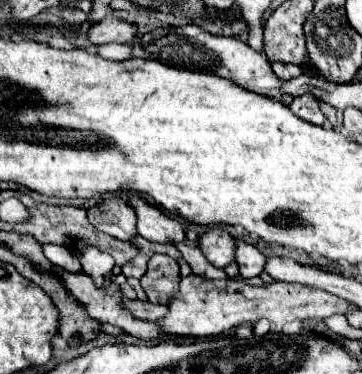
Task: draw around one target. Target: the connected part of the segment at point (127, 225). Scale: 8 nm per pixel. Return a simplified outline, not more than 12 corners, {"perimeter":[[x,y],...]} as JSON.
{"perimeter":[[121,198],[89,208],[97,230],[119,240],[137,236],[137,214]]}

